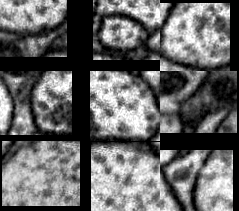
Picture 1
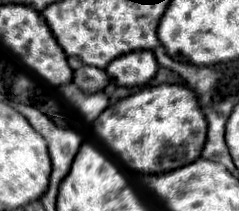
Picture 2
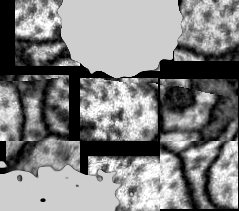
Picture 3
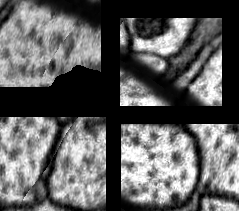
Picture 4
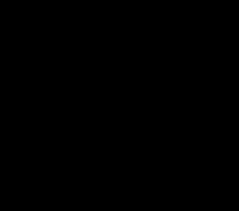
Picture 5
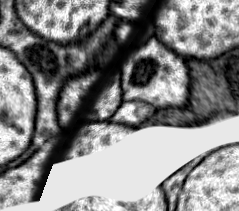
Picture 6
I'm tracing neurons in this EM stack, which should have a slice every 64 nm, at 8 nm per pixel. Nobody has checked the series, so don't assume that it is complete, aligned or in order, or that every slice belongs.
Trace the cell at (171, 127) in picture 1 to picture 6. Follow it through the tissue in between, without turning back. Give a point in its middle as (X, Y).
(134, 113)

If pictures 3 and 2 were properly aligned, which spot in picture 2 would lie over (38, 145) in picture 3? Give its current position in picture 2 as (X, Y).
(235, 181)

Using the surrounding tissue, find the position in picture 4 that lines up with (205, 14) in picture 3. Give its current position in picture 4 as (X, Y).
(87, 157)

